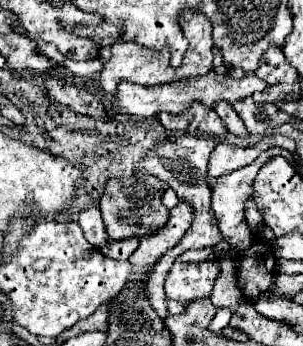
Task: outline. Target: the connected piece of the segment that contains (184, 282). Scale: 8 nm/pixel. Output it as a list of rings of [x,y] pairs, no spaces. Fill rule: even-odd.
[[[217,261],[205,263],[173,263],[165,279],[167,299],[177,301],[195,301],[211,295],[213,281],[219,275]]]

